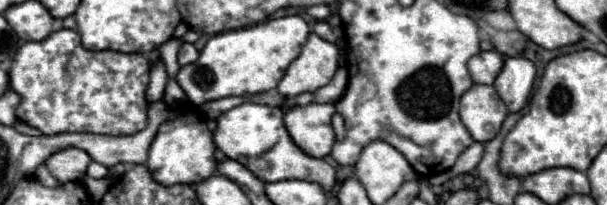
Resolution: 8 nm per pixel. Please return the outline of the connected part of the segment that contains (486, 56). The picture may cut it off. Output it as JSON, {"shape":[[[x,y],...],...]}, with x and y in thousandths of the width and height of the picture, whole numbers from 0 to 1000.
{"shape":[[[807,244],[807,254],[791,254],[784,273],[778,273],[771,293],[771,351],[778,400],[791,400],[791,410],[811,410],[820,371],[820,351],[827,341],[830,283],[827,263]]]}

